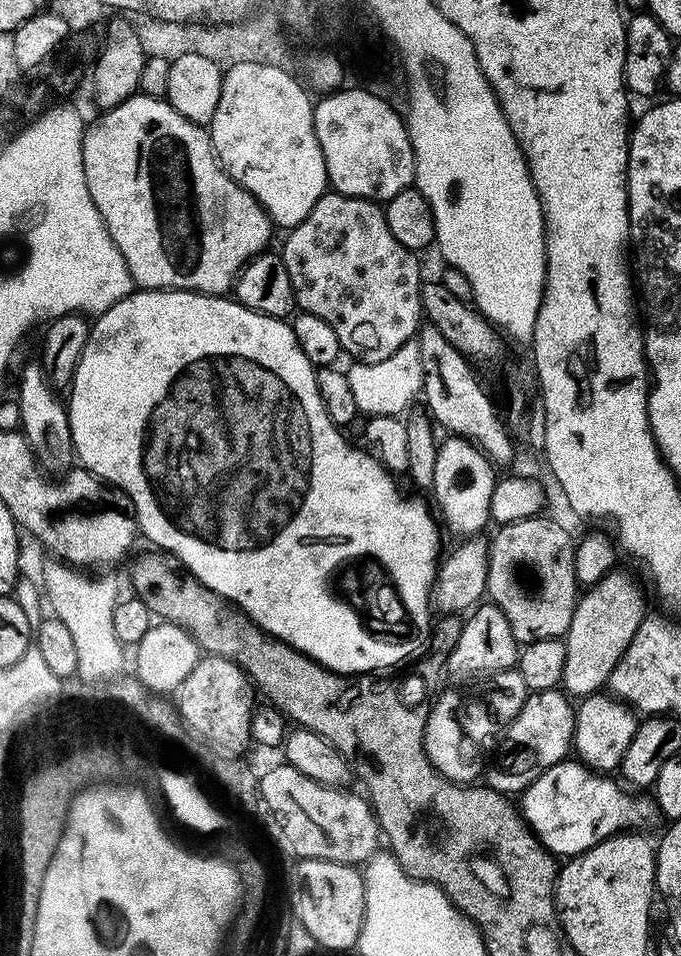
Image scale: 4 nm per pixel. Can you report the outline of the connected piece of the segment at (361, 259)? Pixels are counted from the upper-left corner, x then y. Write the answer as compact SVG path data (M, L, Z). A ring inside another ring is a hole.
M327 191L322 198L318 198L318 202L314 206L314 210L310 210L310 214L294 229L287 233L288 236L284 240L284 249L279 249L278 255L286 266L286 274L290 274L290 286L294 290L294 298L296 299L296 308L302 312L309 312L322 318L325 322L330 322L330 327L334 330L334 334L338 334L338 342L341 349L345 353L348 352L356 362L373 364L374 362L382 362L382 358L390 358L390 354L394 354L394 350L398 350L406 341L413 339L422 327L422 313L420 311L420 286L422 283L422 275L420 276L420 264L417 253L409 250L406 246L402 246L402 242L398 242L398 238L394 238L394 234L390 234L390 226L386 226L386 218L384 217L383 207L377 201L363 200L362 198L354 198L347 196L341 192Z

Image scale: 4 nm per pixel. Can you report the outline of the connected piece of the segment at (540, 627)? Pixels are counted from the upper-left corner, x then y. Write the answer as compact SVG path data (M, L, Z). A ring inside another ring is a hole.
M544 514L510 521L495 530L488 545L486 596L506 614L517 645L567 636L578 599L574 536L572 540L571 534L558 521L547 520Z

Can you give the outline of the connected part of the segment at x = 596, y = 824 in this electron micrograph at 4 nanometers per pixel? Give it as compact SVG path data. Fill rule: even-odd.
M565 758L546 769L522 793L518 807L541 844L557 858L580 856L616 833L647 830L661 823L660 808L651 795L637 794L612 779L611 775L593 772L579 759Z

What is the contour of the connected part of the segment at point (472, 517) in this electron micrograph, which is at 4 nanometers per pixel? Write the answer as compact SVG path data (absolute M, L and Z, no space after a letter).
M449 435L447 439L445 444L443 441L437 447L430 492L431 495L436 495L435 507L443 527L447 531L449 528L457 538L467 538L483 533L488 528L487 524L490 524L491 495L494 494L498 481L498 472L487 453L478 445L458 435Z

